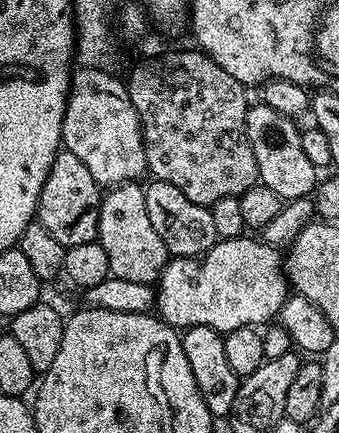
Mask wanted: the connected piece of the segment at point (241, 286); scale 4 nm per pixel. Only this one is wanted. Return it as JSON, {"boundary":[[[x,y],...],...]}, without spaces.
{"boundary":[[[241,237],[220,239],[204,255],[194,255],[190,259],[169,258],[154,290],[155,310],[159,318],[170,326],[187,329],[206,325],[215,331],[227,333],[243,327],[271,324],[279,316],[282,305],[288,299],[290,284],[286,274],[285,260],[277,248],[271,247],[269,243],[256,237]]]}

